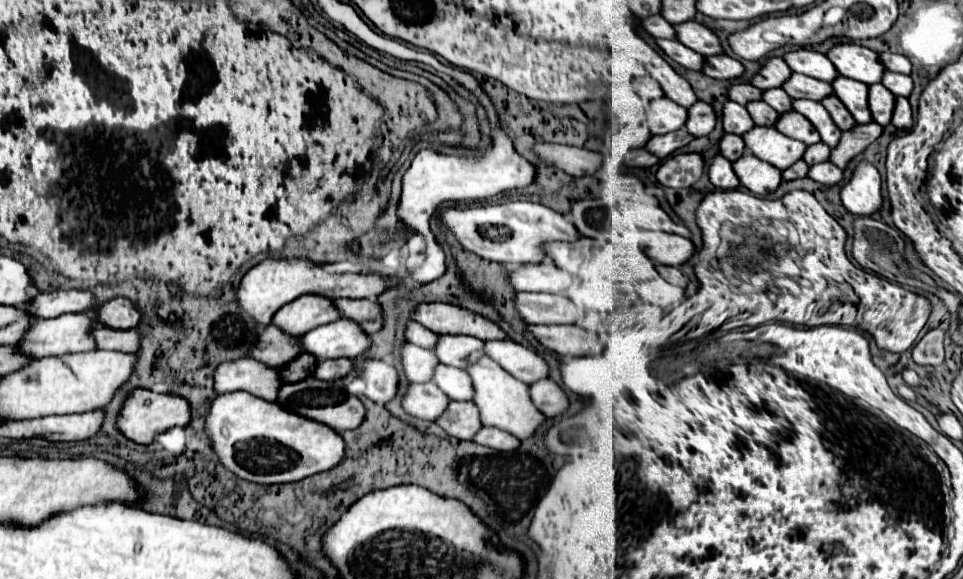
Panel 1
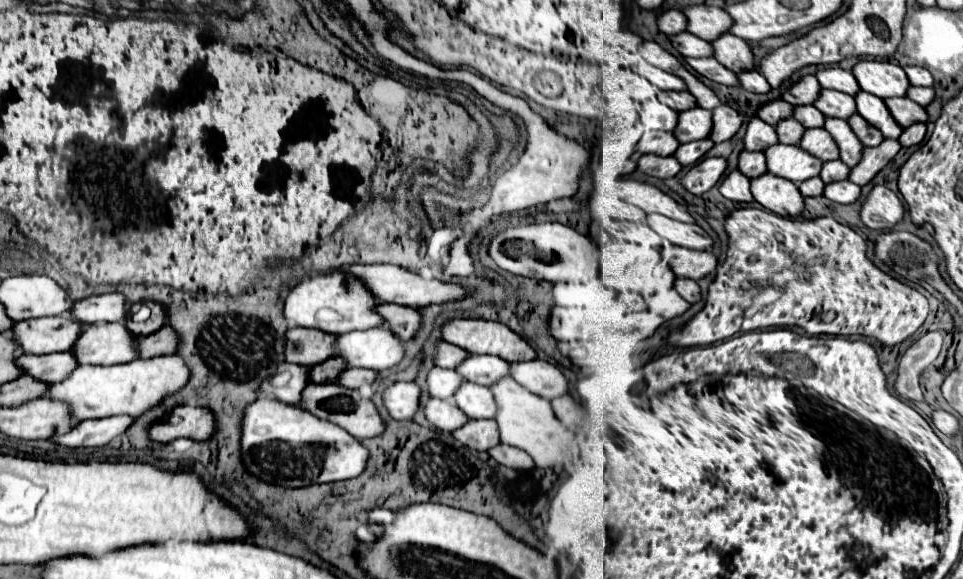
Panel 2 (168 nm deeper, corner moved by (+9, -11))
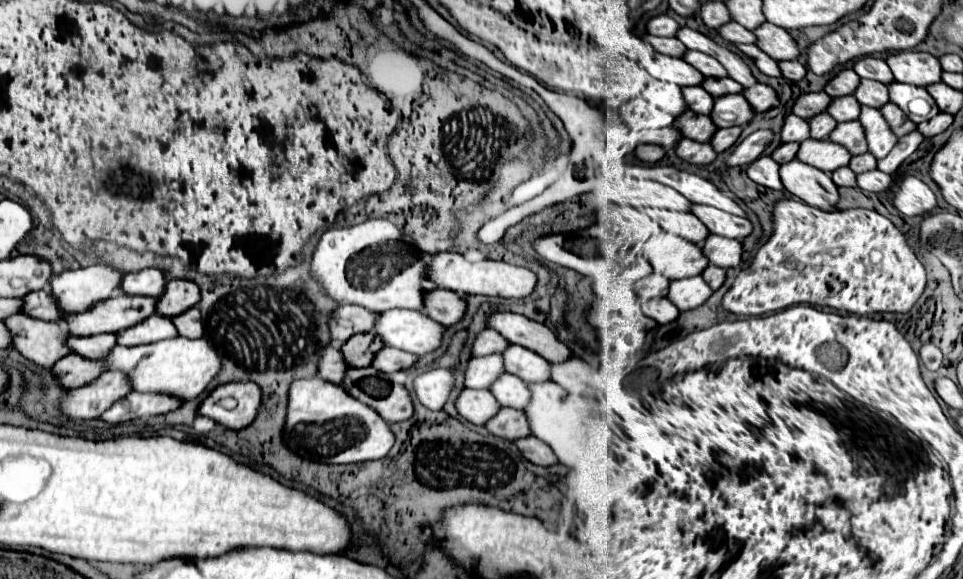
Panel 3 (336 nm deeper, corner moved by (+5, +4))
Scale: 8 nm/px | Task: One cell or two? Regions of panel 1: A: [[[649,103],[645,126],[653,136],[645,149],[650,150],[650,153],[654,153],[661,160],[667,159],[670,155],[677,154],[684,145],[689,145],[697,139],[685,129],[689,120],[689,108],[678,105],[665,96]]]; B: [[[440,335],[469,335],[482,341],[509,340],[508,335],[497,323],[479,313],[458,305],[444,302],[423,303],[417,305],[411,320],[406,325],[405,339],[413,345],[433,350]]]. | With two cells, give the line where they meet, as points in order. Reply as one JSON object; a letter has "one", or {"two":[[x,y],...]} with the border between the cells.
{"A":{"two":[[684,128],[668,132],[653,135]]},"B":{"two":[[411,320],[420,322],[439,335]]}}

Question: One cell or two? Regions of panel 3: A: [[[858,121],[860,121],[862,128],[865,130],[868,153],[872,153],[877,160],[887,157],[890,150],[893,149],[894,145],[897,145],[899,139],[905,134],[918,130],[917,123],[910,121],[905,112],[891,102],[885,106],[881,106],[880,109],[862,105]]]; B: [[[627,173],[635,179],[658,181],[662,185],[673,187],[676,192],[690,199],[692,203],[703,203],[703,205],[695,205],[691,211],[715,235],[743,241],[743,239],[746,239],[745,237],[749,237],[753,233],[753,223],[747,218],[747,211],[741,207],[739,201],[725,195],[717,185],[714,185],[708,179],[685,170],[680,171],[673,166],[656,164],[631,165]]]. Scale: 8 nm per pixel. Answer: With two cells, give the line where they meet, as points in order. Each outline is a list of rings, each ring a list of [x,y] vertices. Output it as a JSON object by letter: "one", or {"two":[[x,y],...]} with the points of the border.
{"A":{"two":[[880,109],[880,113],[889,127],[900,137]]},"B":{"two":[[703,205],[709,204],[732,214],[743,215],[746,218]]}}

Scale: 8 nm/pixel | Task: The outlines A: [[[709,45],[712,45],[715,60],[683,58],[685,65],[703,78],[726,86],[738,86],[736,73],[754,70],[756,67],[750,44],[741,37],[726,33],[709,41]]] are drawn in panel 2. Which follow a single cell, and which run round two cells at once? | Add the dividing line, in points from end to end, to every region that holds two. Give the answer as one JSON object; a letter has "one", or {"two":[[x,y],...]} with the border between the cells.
{"A":{"two":[[714,60],[725,67],[735,73]]}}

